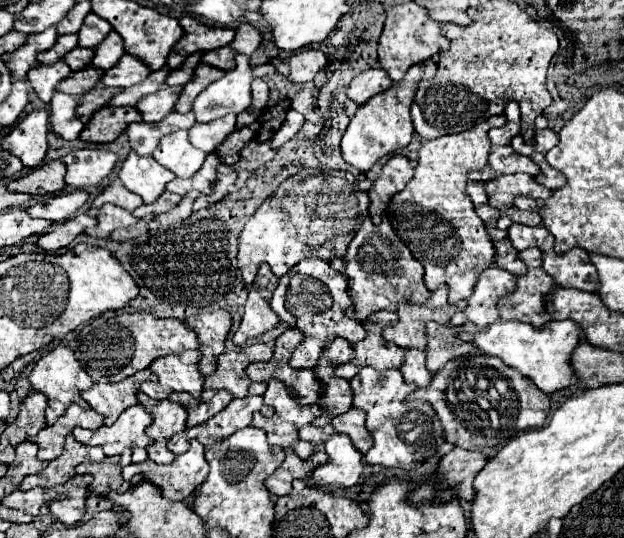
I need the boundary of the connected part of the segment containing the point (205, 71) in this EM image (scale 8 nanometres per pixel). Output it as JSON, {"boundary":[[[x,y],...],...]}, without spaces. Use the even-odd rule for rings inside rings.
{"boundary":[[[199,64],[195,68],[195,74],[193,78],[183,86],[183,92],[175,104],[175,112],[189,112],[191,110],[191,104],[193,100],[211,84],[215,82],[217,78],[221,78],[225,72],[223,70],[217,70],[213,66],[207,66],[207,64]]]}

